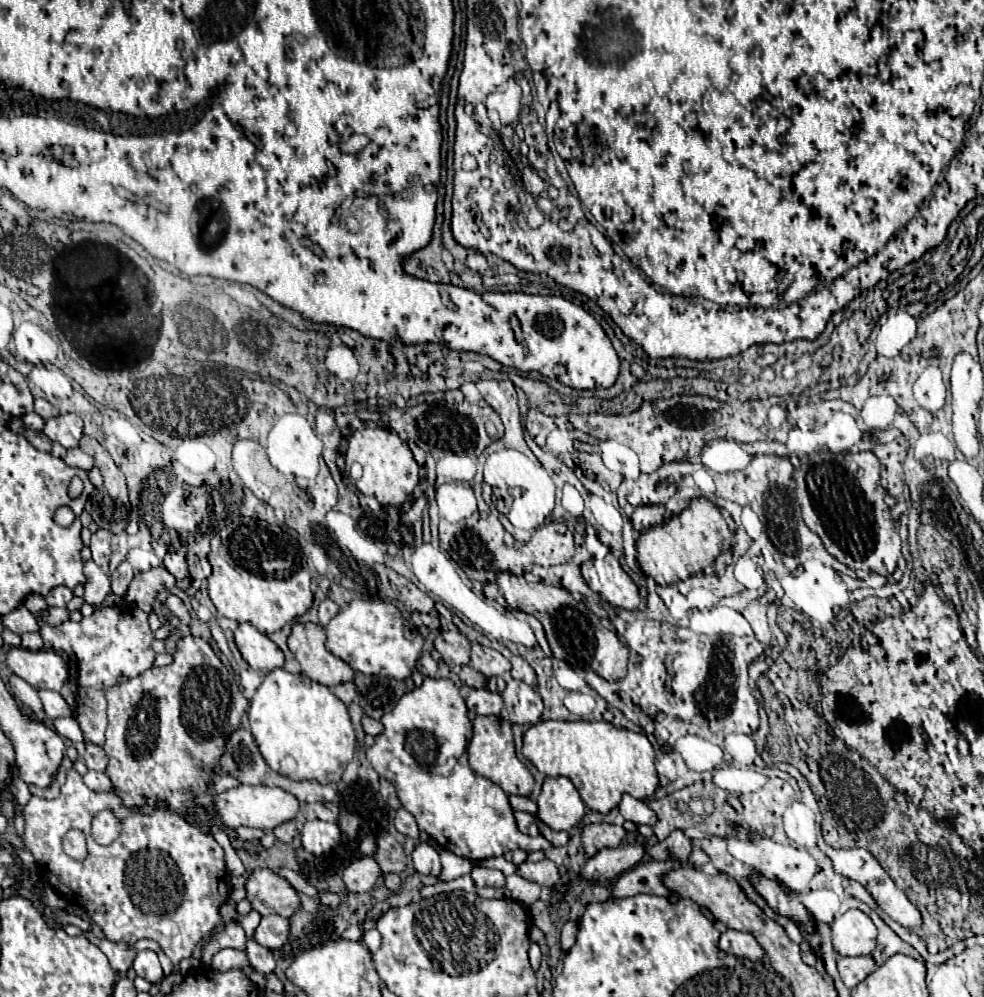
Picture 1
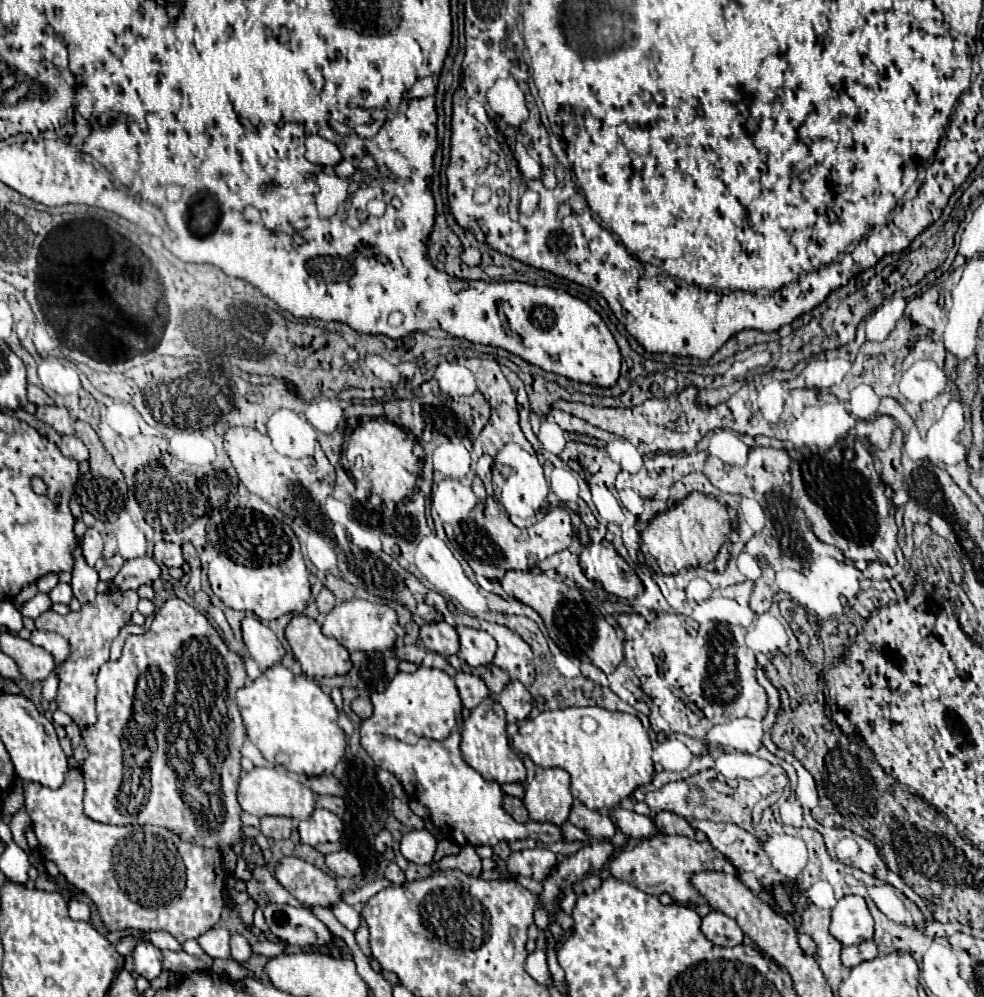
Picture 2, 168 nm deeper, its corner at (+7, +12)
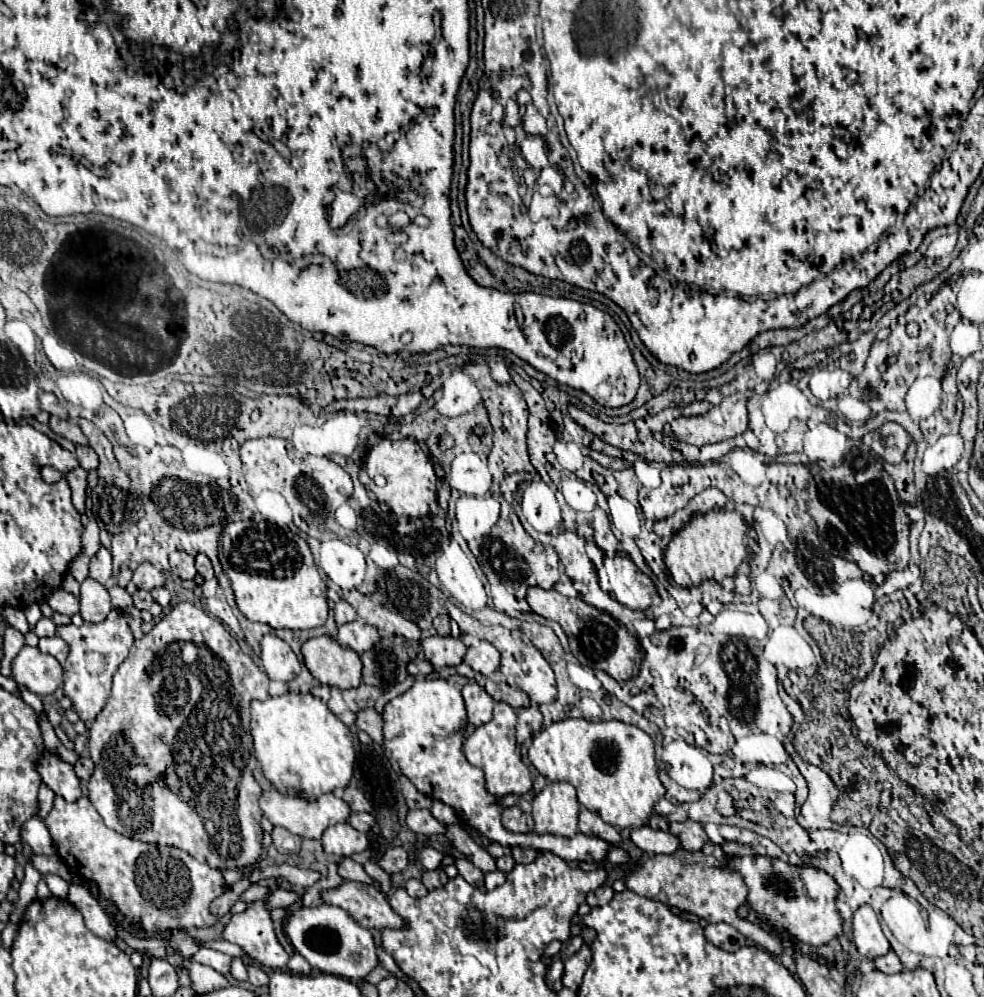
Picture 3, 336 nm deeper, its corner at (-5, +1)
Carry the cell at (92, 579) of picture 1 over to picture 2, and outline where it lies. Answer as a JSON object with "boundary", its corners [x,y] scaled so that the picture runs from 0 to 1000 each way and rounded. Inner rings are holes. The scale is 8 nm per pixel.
{"boundary":[[[84,558],[76,564],[74,568],[74,582],[72,582],[72,590],[74,590],[74,598],[82,604],[82,606],[88,606],[88,604],[95,604],[97,598],[99,598],[99,584],[101,584],[101,578],[99,578],[99,572],[88,568],[88,564],[84,562]]]}

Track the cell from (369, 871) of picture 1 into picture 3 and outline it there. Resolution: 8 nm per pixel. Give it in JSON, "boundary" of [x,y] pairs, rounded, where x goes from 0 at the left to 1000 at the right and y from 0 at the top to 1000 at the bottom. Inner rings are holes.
{"boundary":[[[349,860],[347,866],[345,866],[345,878],[351,882],[351,884],[361,884],[361,886],[379,886],[379,882],[371,876],[371,872],[361,866],[359,862],[355,860]]]}

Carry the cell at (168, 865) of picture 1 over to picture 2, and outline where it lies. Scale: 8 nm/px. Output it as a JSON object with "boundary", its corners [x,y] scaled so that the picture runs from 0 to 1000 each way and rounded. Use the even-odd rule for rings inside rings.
{"boundary":[[[70,772],[64,788],[60,792],[52,792],[52,790],[46,790],[38,784],[32,784],[27,788],[27,796],[25,796],[25,806],[27,806],[27,816],[32,818],[34,822],[34,835],[40,843],[40,849],[42,849],[42,855],[48,863],[54,863],[58,869],[60,869],[60,875],[78,891],[82,893],[84,897],[88,897],[101,917],[103,917],[103,923],[107,925],[107,929],[117,935],[117,933],[127,933],[127,931],[137,931],[137,933],[168,933],[172,935],[176,941],[180,941],[184,947],[186,947],[186,953],[198,961],[204,961],[208,955],[206,951],[200,947],[200,943],[192,943],[192,941],[200,941],[204,939],[206,935],[210,935],[212,931],[216,931],[225,919],[225,913],[227,913],[227,889],[229,889],[229,881],[231,881],[231,875],[227,873],[225,869],[225,855],[223,853],[216,853],[216,851],[206,851],[206,849],[200,849],[200,847],[192,847],[192,845],[186,845],[180,837],[172,835],[170,830],[160,830],[160,828],[113,828],[113,826],[101,826],[101,824],[95,824],[86,818],[84,814],[84,792],[86,792],[86,786],[84,786],[84,778],[80,772]]]}

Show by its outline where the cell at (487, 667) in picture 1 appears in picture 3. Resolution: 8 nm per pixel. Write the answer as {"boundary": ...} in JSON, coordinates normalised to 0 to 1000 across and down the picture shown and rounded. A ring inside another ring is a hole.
{"boundary":[[[473,639],[475,645],[475,657],[473,657],[473,665],[481,671],[487,673],[489,677],[499,677],[507,671],[507,663],[509,657],[505,653],[505,649],[497,643],[489,643],[483,639]]]}

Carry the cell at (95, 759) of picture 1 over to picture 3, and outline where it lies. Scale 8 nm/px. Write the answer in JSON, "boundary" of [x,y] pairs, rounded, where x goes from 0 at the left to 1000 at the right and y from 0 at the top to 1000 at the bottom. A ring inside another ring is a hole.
{"boundary":[[[80,759],[74,769],[76,769],[76,775],[80,781],[88,783],[95,777],[95,763],[90,759]]]}

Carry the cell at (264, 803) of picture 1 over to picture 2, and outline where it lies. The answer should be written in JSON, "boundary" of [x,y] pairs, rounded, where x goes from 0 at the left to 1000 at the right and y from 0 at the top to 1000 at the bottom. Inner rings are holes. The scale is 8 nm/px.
{"boundary":[[[277,768],[273,770],[257,770],[255,774],[247,776],[243,792],[241,792],[243,806],[249,814],[259,818],[294,818],[300,822],[312,822],[316,814],[320,812],[320,794],[312,788],[308,788],[302,780],[298,780],[294,774],[286,774]]]}

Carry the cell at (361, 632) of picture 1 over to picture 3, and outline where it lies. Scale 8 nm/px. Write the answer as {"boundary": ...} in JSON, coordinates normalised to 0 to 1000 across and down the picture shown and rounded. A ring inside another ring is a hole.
{"boundary":[[[369,623],[351,625],[345,629],[345,635],[342,635],[345,647],[355,649],[365,657],[379,651],[385,645],[385,641],[387,641],[385,631],[375,627],[375,625],[369,625]]]}

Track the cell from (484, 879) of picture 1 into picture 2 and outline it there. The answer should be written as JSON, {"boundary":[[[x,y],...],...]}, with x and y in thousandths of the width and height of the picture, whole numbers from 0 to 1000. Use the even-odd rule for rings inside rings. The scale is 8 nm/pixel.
{"boundary":[[[471,849],[466,857],[452,859],[450,863],[446,863],[446,871],[462,871],[462,873],[468,873],[471,877],[487,879],[489,877],[489,861],[485,859],[481,849]]]}

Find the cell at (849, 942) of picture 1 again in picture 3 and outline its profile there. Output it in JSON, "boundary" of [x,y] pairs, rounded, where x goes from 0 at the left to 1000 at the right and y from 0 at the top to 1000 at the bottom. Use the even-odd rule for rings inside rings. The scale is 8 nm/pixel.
{"boundary":[[[875,908],[867,916],[867,946],[871,954],[883,962],[895,960],[905,952],[895,934],[891,918],[883,908]]]}

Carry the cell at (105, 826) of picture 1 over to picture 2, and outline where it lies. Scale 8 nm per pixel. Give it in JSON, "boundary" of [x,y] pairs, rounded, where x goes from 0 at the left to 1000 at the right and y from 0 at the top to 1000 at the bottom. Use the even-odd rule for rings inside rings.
{"boundary":[[[174,598],[155,616],[153,630],[143,638],[131,638],[123,660],[107,664],[99,676],[99,724],[82,732],[82,744],[90,752],[90,760],[82,768],[86,780],[86,816],[105,826],[158,826],[208,851],[229,853],[243,845],[247,826],[243,820],[241,786],[245,780],[249,730],[239,706],[239,694],[249,682],[251,674],[245,658],[229,648],[216,626],[194,606]],[[210,776],[218,778],[218,790],[202,786],[204,778]]]}

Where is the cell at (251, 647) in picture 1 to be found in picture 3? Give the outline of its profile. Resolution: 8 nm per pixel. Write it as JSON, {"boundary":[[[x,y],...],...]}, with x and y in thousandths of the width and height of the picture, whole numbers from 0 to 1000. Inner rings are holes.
{"boundary":[[[277,635],[265,641],[265,667],[273,681],[282,683],[296,683],[306,673],[304,661],[298,651]]]}

